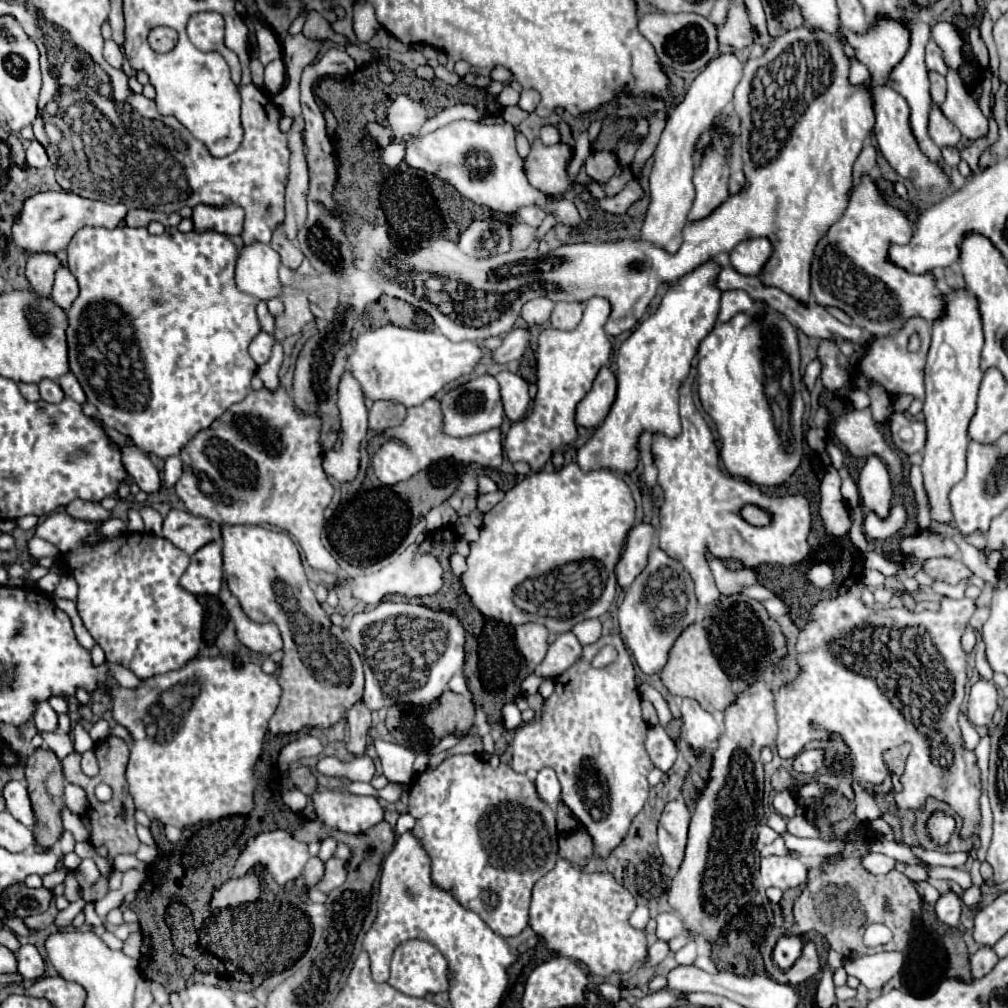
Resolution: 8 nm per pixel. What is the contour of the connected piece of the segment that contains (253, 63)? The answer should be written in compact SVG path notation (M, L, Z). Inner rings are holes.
M252 58L250 60L250 72L252 72L252 84L254 86L262 86L262 74L264 74L264 66L262 66L262 62L258 60L258 58Z

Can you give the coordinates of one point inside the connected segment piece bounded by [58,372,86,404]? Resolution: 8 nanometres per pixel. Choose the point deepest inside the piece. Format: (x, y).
(68, 383)

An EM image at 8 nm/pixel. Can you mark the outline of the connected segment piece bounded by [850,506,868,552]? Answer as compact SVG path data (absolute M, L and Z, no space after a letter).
M856 506L854 510L854 522L852 522L852 528L850 528L850 540L852 544L858 548L858 550L866 550L868 548L868 542L866 542L866 536L862 532L862 520L864 520L864 514L862 514L862 508Z

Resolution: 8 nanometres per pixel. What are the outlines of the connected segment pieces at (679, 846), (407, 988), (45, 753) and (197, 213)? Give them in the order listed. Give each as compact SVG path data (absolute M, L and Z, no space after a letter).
M682 798L670 800L664 806L658 822L658 848L662 852L664 862L674 870L678 870L682 864L688 822L690 822L690 812Z
M404 952L392 958L390 980L396 990L406 996L432 996L448 990L448 964L440 952L420 952L416 968L404 968Z
M38 748L28 756L28 760L26 760L26 782L28 782L28 794L30 794L30 800L32 800L32 808L34 808L34 814L36 814L36 824L34 824L36 844L40 844L42 848L50 848L58 842L58 838L62 834L60 812L64 808L62 764L52 750Z
M198 204L192 214L194 220L194 230L214 230L226 236L240 234L244 228L244 210L236 204L226 204L226 206L208 206L208 204Z

